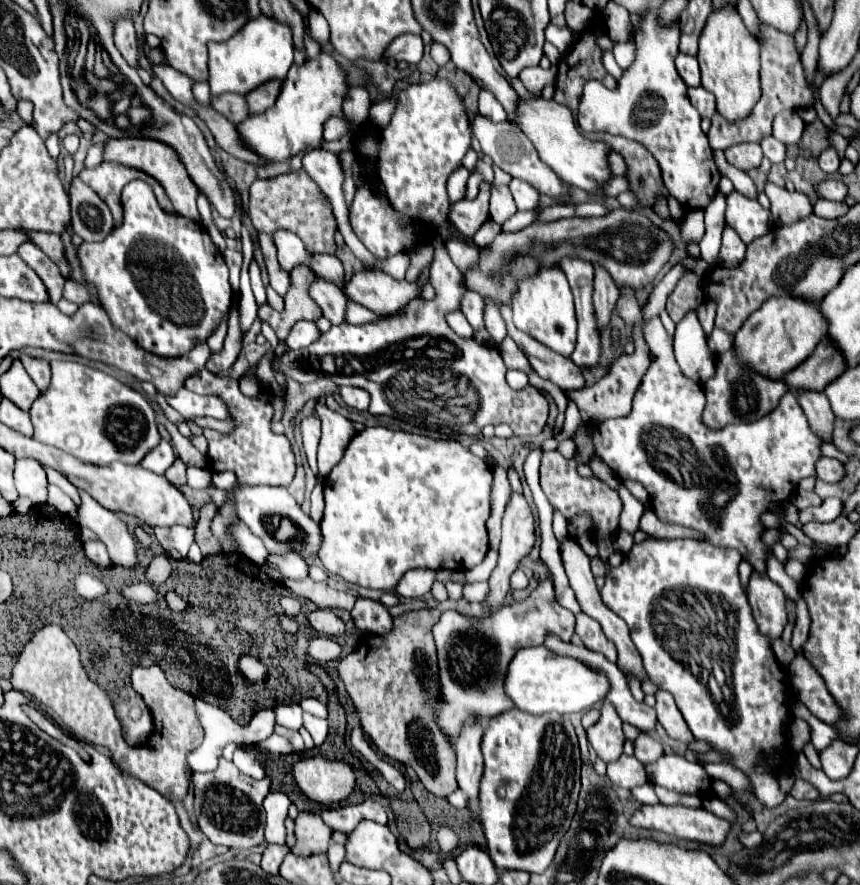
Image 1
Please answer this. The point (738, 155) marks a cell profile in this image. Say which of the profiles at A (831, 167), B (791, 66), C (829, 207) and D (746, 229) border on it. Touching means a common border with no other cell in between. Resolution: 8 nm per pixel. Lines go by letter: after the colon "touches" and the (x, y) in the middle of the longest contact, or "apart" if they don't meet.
A: apart
B: touches (741, 143)
C: apart
D: apart

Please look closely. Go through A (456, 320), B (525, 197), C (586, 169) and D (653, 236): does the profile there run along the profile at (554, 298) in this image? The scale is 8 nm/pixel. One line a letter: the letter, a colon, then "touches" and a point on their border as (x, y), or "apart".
A: apart
B: apart
C: apart
D: touches (530, 278)

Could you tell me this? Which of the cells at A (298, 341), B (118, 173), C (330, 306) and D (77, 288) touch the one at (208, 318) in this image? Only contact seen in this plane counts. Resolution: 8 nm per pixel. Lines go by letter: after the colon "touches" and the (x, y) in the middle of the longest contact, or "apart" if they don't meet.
A: apart
B: touches (153, 193)
C: apart
D: touches (93, 291)

